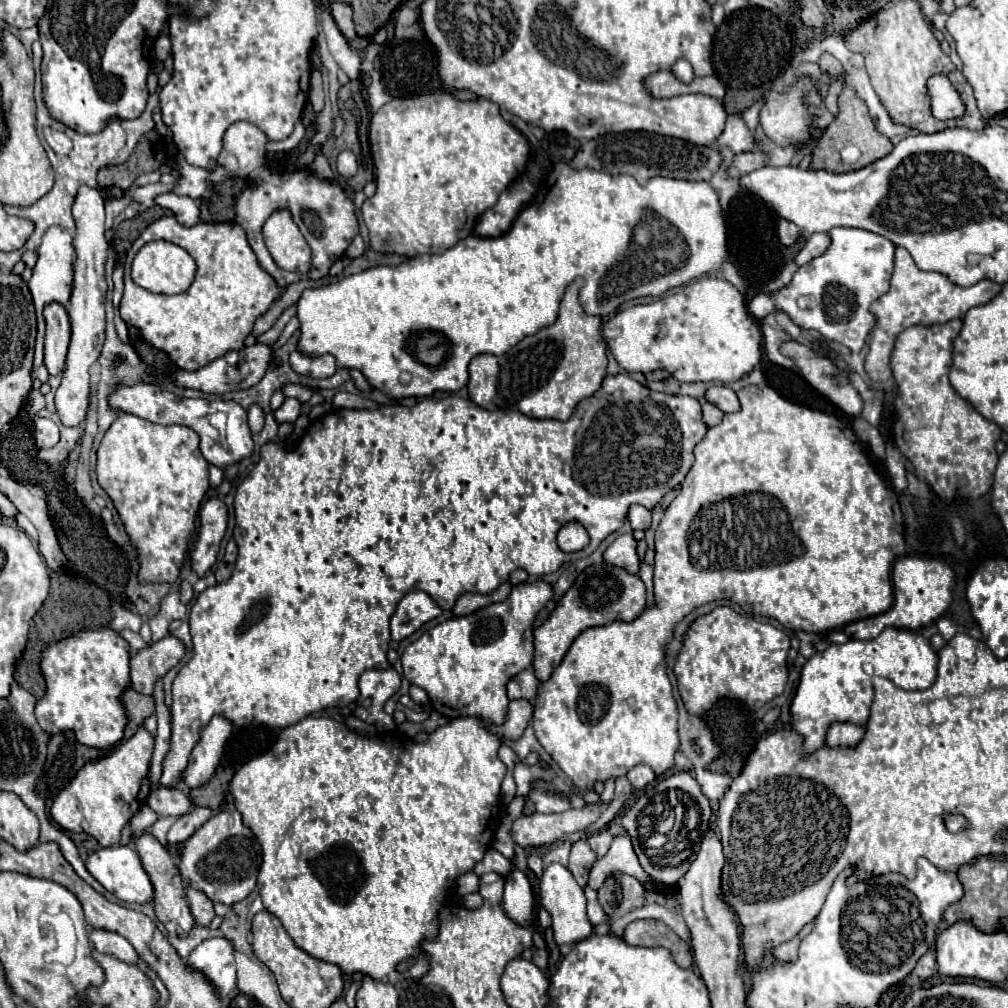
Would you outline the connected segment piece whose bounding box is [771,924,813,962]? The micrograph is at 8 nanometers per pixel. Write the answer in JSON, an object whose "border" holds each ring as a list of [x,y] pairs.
{"border":[[[807,924],[807,926],[805,926],[805,928],[803,928],[795,938],[793,938],[793,940],[775,946],[775,948],[771,950],[771,954],[773,954],[779,962],[793,962],[793,960],[797,958],[797,950],[799,950],[801,940],[803,940],[811,930],[813,930],[813,924]]]}

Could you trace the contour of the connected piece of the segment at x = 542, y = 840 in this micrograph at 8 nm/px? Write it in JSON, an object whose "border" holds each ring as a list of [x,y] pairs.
{"border":[[[587,804],[583,810],[567,810],[563,814],[531,814],[521,816],[513,822],[511,836],[513,840],[527,848],[527,846],[541,846],[559,840],[563,834],[585,830],[597,816],[605,810],[601,804]]]}

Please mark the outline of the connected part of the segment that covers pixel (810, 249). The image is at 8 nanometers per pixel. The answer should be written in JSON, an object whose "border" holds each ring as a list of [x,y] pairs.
{"border":[[[813,234],[813,236],[805,242],[803,250],[797,254],[797,258],[795,258],[797,266],[803,266],[803,264],[807,264],[809,260],[825,254],[827,248],[829,248],[829,234]]]}

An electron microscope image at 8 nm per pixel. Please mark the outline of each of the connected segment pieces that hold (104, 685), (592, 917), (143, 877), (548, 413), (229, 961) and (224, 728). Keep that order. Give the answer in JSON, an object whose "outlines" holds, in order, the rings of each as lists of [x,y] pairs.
{"outlines":[[[[77,630],[75,634],[49,644],[41,654],[45,696],[35,704],[35,716],[47,734],[73,732],[79,744],[107,750],[121,742],[129,722],[121,694],[129,688],[129,644],[111,630]]],[[[585,886],[583,890],[585,890],[585,898],[587,898],[587,918],[589,918],[589,922],[593,926],[605,922],[607,914],[603,912],[603,908],[601,908],[601,904],[597,900],[597,892],[593,888],[589,888],[589,886]]],[[[109,846],[99,848],[93,854],[87,856],[87,868],[93,874],[93,878],[103,884],[105,890],[113,892],[117,898],[131,902],[131,904],[149,904],[153,902],[153,884],[141,864],[139,854],[131,846]]],[[[575,278],[575,280],[567,286],[565,296],[563,296],[563,300],[561,300],[563,306],[559,308],[559,316],[557,316],[555,324],[541,328],[541,330],[535,332],[533,336],[525,336],[519,344],[515,344],[515,346],[513,346],[507,354],[503,354],[503,356],[489,356],[489,354],[483,354],[483,356],[477,356],[477,358],[471,360],[471,364],[469,364],[469,386],[467,386],[467,388],[469,388],[469,398],[471,398],[477,406],[481,406],[481,408],[485,408],[485,410],[517,410],[517,412],[521,412],[521,414],[525,414],[525,416],[531,416],[531,418],[569,420],[569,416],[571,416],[571,412],[575,410],[575,406],[577,406],[583,398],[593,396],[593,394],[597,392],[597,388],[601,388],[603,372],[605,372],[605,376],[607,376],[607,342],[605,342],[603,336],[601,336],[603,318],[601,318],[601,316],[589,316],[589,314],[583,312],[581,304],[579,304],[579,290],[581,290],[581,286],[583,286],[583,280],[581,280],[581,278]]],[[[211,938],[201,942],[187,958],[187,966],[201,972],[215,988],[221,1000],[229,1000],[237,988],[233,942],[227,938]]],[[[213,716],[211,722],[205,726],[205,730],[201,732],[201,740],[193,748],[189,766],[185,770],[183,782],[189,788],[197,788],[211,780],[211,776],[215,774],[215,768],[223,756],[223,746],[227,742],[229,734],[233,732],[233,728],[235,728],[233,722],[225,716]]]]}

